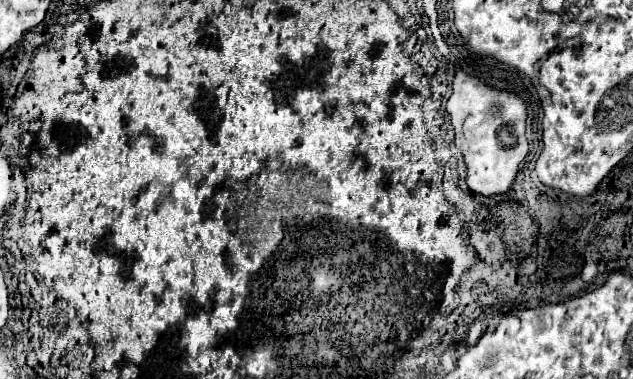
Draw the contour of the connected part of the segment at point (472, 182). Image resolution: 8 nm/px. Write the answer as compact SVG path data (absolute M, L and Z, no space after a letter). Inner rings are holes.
M458 66L456 90L450 96L446 110L456 132L456 146L464 154L468 168L468 188L484 196L508 192L518 174L518 160L524 160L528 154L528 142L524 136L528 114L522 98L518 98L514 92L492 88L476 76L464 74L464 70ZM492 106L500 106L500 112L492 114Z

